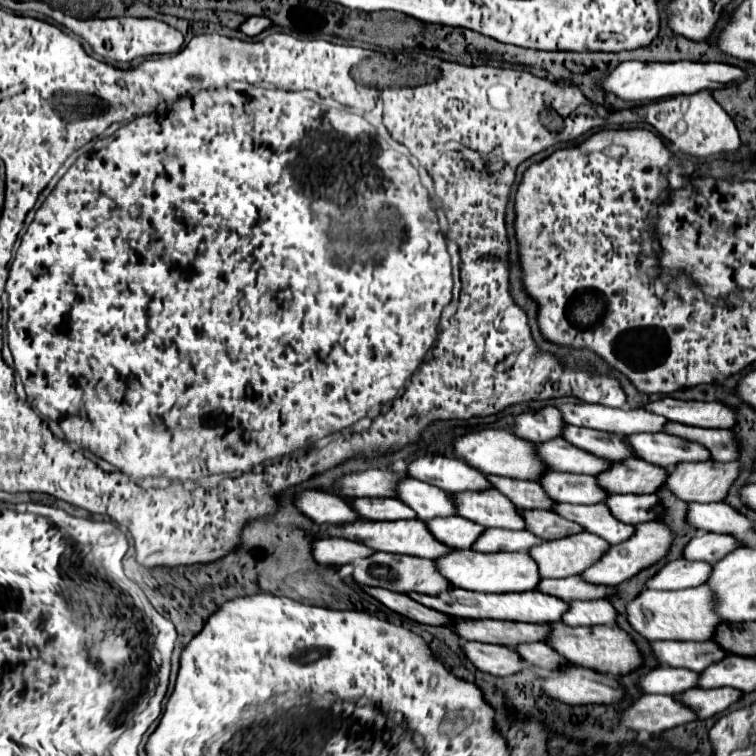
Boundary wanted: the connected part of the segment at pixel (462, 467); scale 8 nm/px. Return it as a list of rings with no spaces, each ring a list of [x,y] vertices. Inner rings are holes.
[[[428,454],[412,460],[406,470],[412,478],[434,484],[446,492],[464,492],[464,490],[484,492],[492,488],[486,474],[456,458]]]

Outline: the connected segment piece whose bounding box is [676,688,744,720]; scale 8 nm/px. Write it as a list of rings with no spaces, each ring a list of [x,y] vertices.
[[[692,688],[688,692],[678,694],[676,698],[680,698],[682,702],[686,702],[688,706],[692,706],[698,714],[700,720],[710,718],[722,710],[726,710],[728,706],[732,706],[734,702],[738,702],[744,696],[744,692],[736,690],[736,688]]]

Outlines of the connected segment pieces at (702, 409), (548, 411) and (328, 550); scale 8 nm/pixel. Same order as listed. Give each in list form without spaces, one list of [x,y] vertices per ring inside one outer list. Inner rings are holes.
[[[664,398],[646,406],[654,414],[670,418],[672,422],[702,426],[702,428],[734,428],[736,410],[722,402],[684,402],[676,398]]]
[[[546,406],[536,412],[528,412],[516,418],[516,432],[522,438],[528,438],[532,442],[548,442],[554,438],[560,438],[564,434],[566,422],[562,418],[562,412],[558,408]]]
[[[322,538],[314,546],[314,558],[326,566],[346,566],[370,558],[376,550],[346,538]]]

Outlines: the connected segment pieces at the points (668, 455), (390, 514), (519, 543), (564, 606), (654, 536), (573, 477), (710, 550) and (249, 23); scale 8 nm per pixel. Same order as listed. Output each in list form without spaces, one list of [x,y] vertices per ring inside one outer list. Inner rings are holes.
[[[632,434],[626,436],[632,442],[634,450],[646,462],[656,466],[676,466],[680,462],[708,462],[712,454],[696,442],[688,442],[672,434]]]
[[[354,498],[350,502],[366,520],[402,520],[416,518],[416,512],[396,498]]]
[[[488,528],[484,534],[476,540],[476,546],[472,550],[492,554],[492,552],[528,552],[530,548],[544,542],[542,538],[534,536],[528,530],[504,530],[504,528]]]
[[[454,588],[450,592],[444,592],[442,596],[426,596],[426,594],[410,594],[416,602],[422,602],[424,606],[430,606],[434,610],[440,610],[444,614],[450,614],[454,618],[466,618],[466,620],[480,620],[480,618],[490,618],[490,620],[512,620],[512,622],[534,622],[534,624],[544,624],[544,622],[560,622],[562,614],[570,608],[568,602],[554,598],[550,594],[542,594],[538,590],[534,592],[524,592],[524,594],[482,594],[482,592],[470,592],[462,588]]]
[[[662,522],[636,524],[636,534],[632,538],[628,538],[628,542],[610,546],[608,554],[598,564],[594,564],[592,568],[588,568],[584,572],[584,578],[588,582],[592,582],[592,584],[608,584],[608,586],[622,584],[624,580],[630,580],[632,576],[640,574],[642,570],[650,568],[652,564],[664,560],[668,556],[668,552],[670,552],[672,542],[674,542],[674,534],[666,524],[662,524]]]
[[[550,470],[544,474],[544,480],[540,480],[540,484],[556,502],[600,504],[606,502],[604,498],[608,498],[608,492],[596,482],[594,476]]]
[[[704,532],[702,536],[696,536],[688,542],[684,550],[686,560],[702,560],[702,562],[718,562],[726,554],[738,550],[742,544],[730,536],[730,534],[716,534],[716,532]]]
[[[250,16],[242,26],[240,26],[240,30],[244,32],[244,34],[248,34],[248,36],[258,36],[262,30],[266,30],[266,28],[270,28],[272,26],[272,20],[268,20],[268,18],[264,18],[264,16]]]

